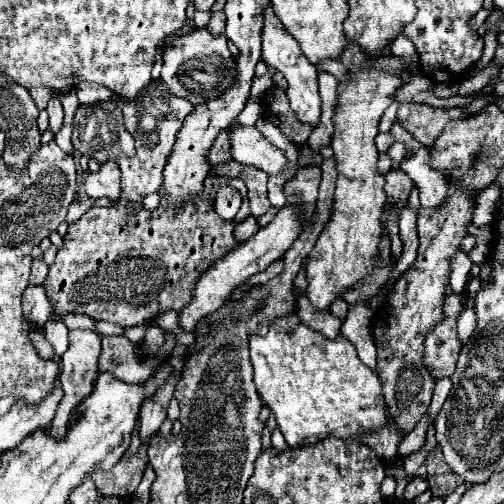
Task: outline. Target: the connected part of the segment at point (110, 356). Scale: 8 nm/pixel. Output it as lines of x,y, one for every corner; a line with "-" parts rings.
103,336
101,342
99,372
111,372
119,380
131,384
143,384
153,374
155,360
141,358
137,348
125,336

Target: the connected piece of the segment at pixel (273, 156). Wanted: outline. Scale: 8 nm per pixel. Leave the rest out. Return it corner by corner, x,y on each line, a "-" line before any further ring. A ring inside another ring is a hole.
237,126
231,130
231,156
239,164
255,166
269,176
281,174
289,164
285,152
267,142
255,126

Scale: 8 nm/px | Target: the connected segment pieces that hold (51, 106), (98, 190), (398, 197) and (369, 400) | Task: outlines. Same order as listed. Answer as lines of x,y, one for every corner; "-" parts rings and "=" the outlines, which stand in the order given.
53,96
47,104
47,112
49,112
49,128
53,132
57,132
61,128
61,122
63,122
63,108
61,108
61,102
57,96
=
105,162
99,172
95,174
87,174
85,178
85,192
89,194
89,198
109,198
109,200
117,200
119,194
119,186
121,186
121,172
119,166
115,162
=
391,170
385,174
385,192
387,192
387,206
393,202
407,204
407,196
413,182
403,170
=
293,312
291,316
283,316
271,322
269,334
265,338
253,336
249,350
251,364
255,370
253,382
257,386
257,392
263,398
263,402
273,410
277,426
281,428
291,448
301,448
303,440
311,436
317,436
321,440
329,436
341,440
357,440
359,436
377,432
391,422
379,376
359,360
355,346
345,336
329,340
321,332
315,332
309,326
305,326

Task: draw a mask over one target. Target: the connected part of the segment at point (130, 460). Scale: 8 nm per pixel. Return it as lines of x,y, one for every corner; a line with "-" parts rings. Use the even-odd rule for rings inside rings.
135,432
135,440
131,440
131,448
127,448
127,456
123,456
123,460
119,460
119,464
111,472
95,472
95,476
91,478
95,480
95,486
103,496
131,498
143,478
145,466
147,446
141,444

